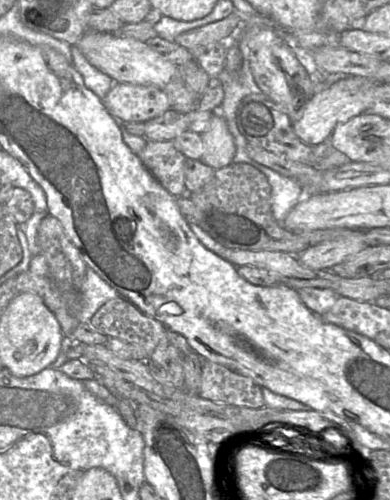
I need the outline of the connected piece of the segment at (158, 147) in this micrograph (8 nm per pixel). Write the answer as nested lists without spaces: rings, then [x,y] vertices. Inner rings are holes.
[[[148,141],[137,155],[169,194],[175,197],[187,195],[185,187],[187,157],[175,148],[172,141]]]

